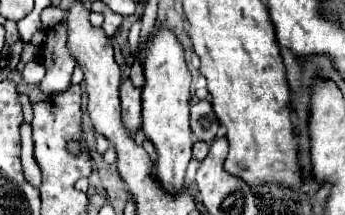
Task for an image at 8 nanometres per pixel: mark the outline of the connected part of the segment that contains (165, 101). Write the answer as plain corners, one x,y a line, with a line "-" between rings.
157,27
155,35
149,39
145,47
143,67
145,67
143,133
157,151
155,179
167,193
177,195
185,187
185,169
187,163
191,161
191,147
193,147
191,129
189,129
191,73
183,57
183,47
171,31

